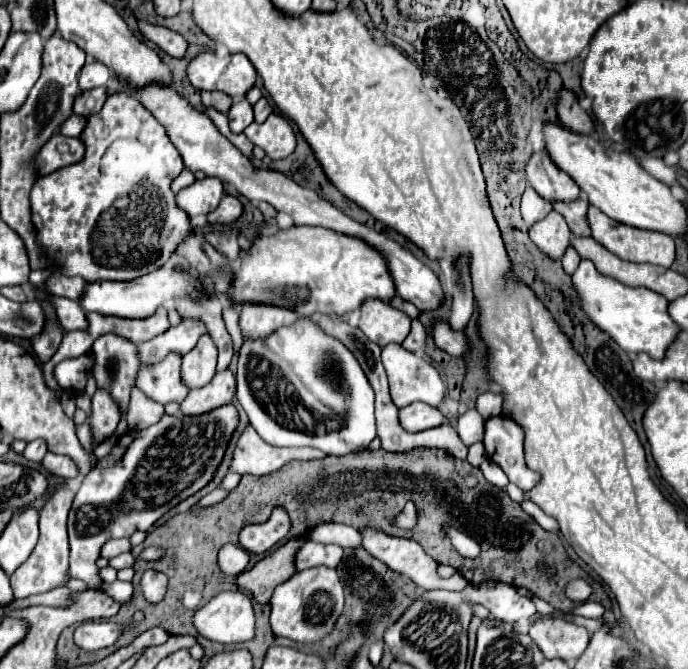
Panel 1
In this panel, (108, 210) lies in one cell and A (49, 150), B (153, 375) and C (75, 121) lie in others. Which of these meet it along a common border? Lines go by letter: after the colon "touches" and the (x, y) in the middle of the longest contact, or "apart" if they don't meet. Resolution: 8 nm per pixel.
A: touches (73, 163)
B: apart
C: touches (85, 126)

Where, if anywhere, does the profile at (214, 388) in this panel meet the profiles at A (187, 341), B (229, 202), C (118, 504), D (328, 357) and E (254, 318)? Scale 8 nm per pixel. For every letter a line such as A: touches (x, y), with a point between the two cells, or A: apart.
A: apart
B: apart
C: touches (205, 412)
D: touches (235, 385)
E: apart

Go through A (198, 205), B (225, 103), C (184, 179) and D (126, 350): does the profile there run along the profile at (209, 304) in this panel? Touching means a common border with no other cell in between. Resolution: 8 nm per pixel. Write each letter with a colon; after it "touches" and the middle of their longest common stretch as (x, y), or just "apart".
A: apart
B: apart
C: apart
D: apart

